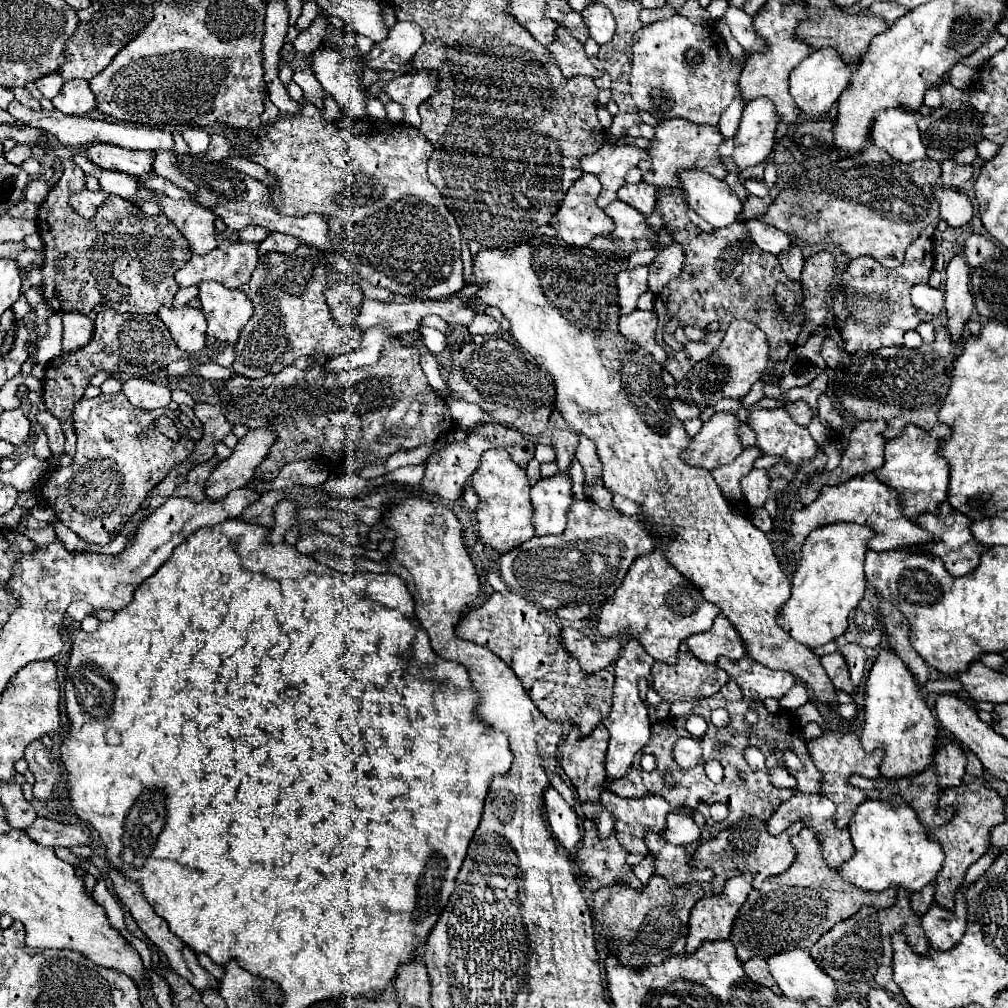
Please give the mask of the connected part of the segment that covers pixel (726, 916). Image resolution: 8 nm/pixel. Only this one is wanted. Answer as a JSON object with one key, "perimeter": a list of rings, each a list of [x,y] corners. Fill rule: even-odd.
{"perimeter":[[[741,874],[737,878],[731,878],[725,882],[725,892],[721,892],[721,896],[705,896],[701,898],[693,910],[691,910],[691,918],[689,918],[689,938],[687,938],[687,944],[685,944],[685,954],[693,954],[701,942],[705,940],[725,940],[729,938],[731,934],[731,928],[733,928],[733,920],[741,908],[741,904],[747,900],[747,894],[753,890],[751,888],[751,878],[747,874]]]}

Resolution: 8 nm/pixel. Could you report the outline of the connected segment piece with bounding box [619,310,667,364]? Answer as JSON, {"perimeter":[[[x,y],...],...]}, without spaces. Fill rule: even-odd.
{"perimeter":[[[633,310],[627,316],[619,318],[619,332],[621,336],[629,338],[629,342],[635,342],[643,350],[651,352],[659,364],[664,364],[667,354],[664,349],[655,341],[657,328],[657,314],[645,312],[645,310]]]}

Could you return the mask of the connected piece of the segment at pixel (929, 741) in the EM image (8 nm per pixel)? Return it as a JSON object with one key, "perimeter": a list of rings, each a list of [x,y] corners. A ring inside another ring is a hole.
{"perimeter":[[[881,650],[869,672],[865,688],[865,728],[861,734],[863,750],[883,752],[883,760],[879,762],[879,772],[883,778],[907,778],[931,766],[935,754],[935,736],[937,720],[933,710],[921,698],[919,686],[909,668],[893,650]]]}

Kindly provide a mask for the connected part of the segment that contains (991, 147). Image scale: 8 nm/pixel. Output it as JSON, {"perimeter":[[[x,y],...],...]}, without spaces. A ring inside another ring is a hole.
{"perimeter":[[[981,140],[981,142],[977,144],[977,156],[979,156],[983,162],[991,160],[991,158],[997,154],[997,150],[999,150],[999,146],[993,144],[993,142],[989,142],[989,140]]]}

